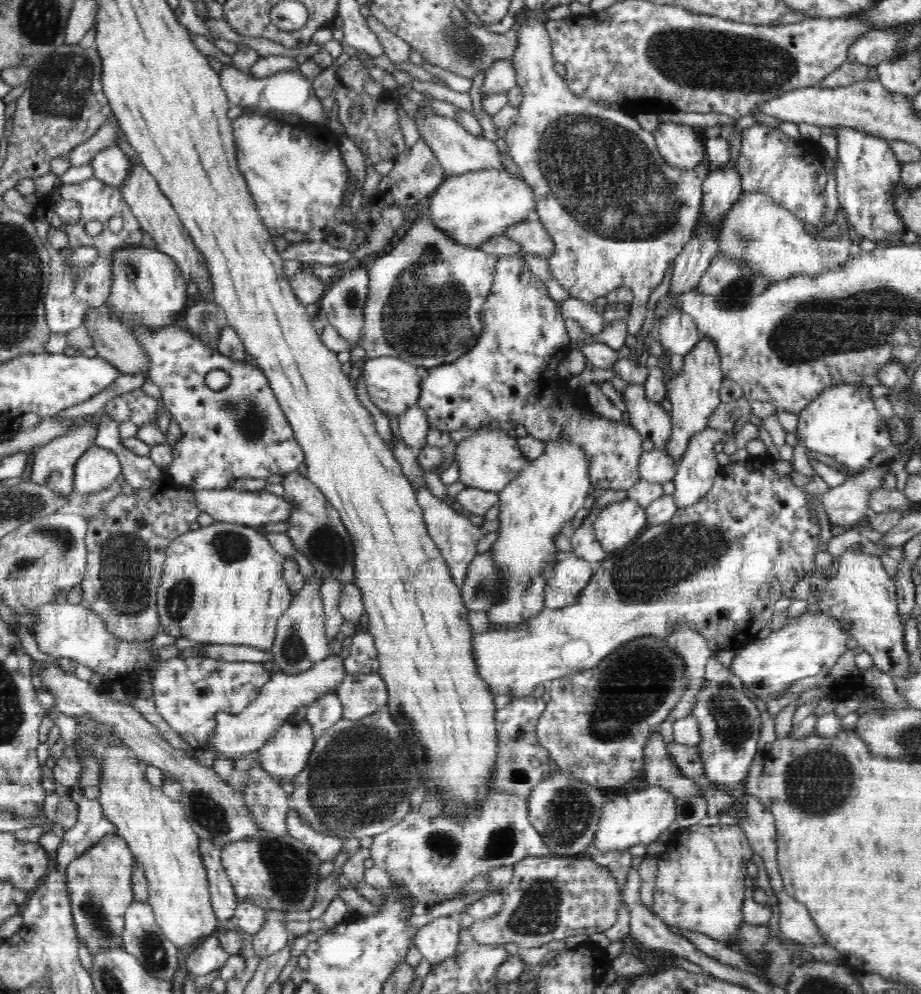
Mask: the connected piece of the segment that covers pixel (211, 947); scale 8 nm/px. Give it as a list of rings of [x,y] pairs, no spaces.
[[[216,934],[208,936],[202,943],[194,946],[194,950],[186,956],[186,966],[190,977],[205,976],[218,971],[228,960],[230,954],[220,946]]]

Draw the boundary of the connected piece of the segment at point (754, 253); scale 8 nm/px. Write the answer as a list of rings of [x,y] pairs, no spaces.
[[[742,192],[718,230],[718,255],[744,261],[771,281],[842,268],[861,251],[857,241],[850,241],[846,225],[842,225],[836,238],[819,239],[805,231],[804,223],[794,214],[761,192]]]

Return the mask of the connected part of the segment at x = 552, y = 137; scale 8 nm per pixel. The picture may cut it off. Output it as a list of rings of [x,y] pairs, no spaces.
[[[523,9],[516,19],[516,26],[512,29],[518,34],[518,48],[514,50],[512,56],[512,63],[514,63],[514,71],[516,71],[516,85],[522,90],[523,100],[521,106],[518,108],[518,118],[516,122],[510,126],[505,136],[507,144],[507,153],[512,157],[514,164],[522,171],[523,180],[534,191],[534,198],[536,201],[535,210],[539,215],[539,220],[544,225],[546,232],[552,241],[554,241],[554,252],[548,256],[548,267],[552,271],[552,277],[560,283],[565,296],[572,297],[575,300],[594,304],[596,298],[606,296],[607,292],[616,290],[616,288],[626,287],[630,288],[635,296],[630,311],[633,313],[633,320],[627,326],[627,332],[630,334],[638,334],[642,328],[644,318],[646,316],[647,303],[649,302],[650,293],[661,283],[664,277],[664,272],[670,266],[670,263],[680,254],[683,246],[690,240],[695,228],[700,220],[700,209],[703,199],[702,185],[712,171],[710,162],[704,160],[699,168],[692,171],[680,171],[680,169],[672,169],[662,159],[655,143],[653,133],[646,131],[640,127],[634,114],[628,115],[626,112],[612,108],[600,107],[599,102],[592,101],[586,98],[580,98],[566,85],[565,78],[558,75],[554,70],[555,63],[553,62],[553,55],[551,50],[551,41],[546,31],[545,24],[537,18],[528,16],[528,10]]]

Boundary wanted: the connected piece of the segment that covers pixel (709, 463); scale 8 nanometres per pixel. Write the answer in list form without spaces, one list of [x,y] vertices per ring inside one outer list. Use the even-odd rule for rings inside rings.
[[[708,427],[702,432],[694,433],[694,436],[690,439],[686,452],[678,460],[676,476],[674,476],[673,480],[675,485],[673,498],[679,508],[693,506],[709,492],[721,469],[716,460],[714,446],[720,444],[720,442],[724,443],[724,436],[726,436],[724,431]]]

